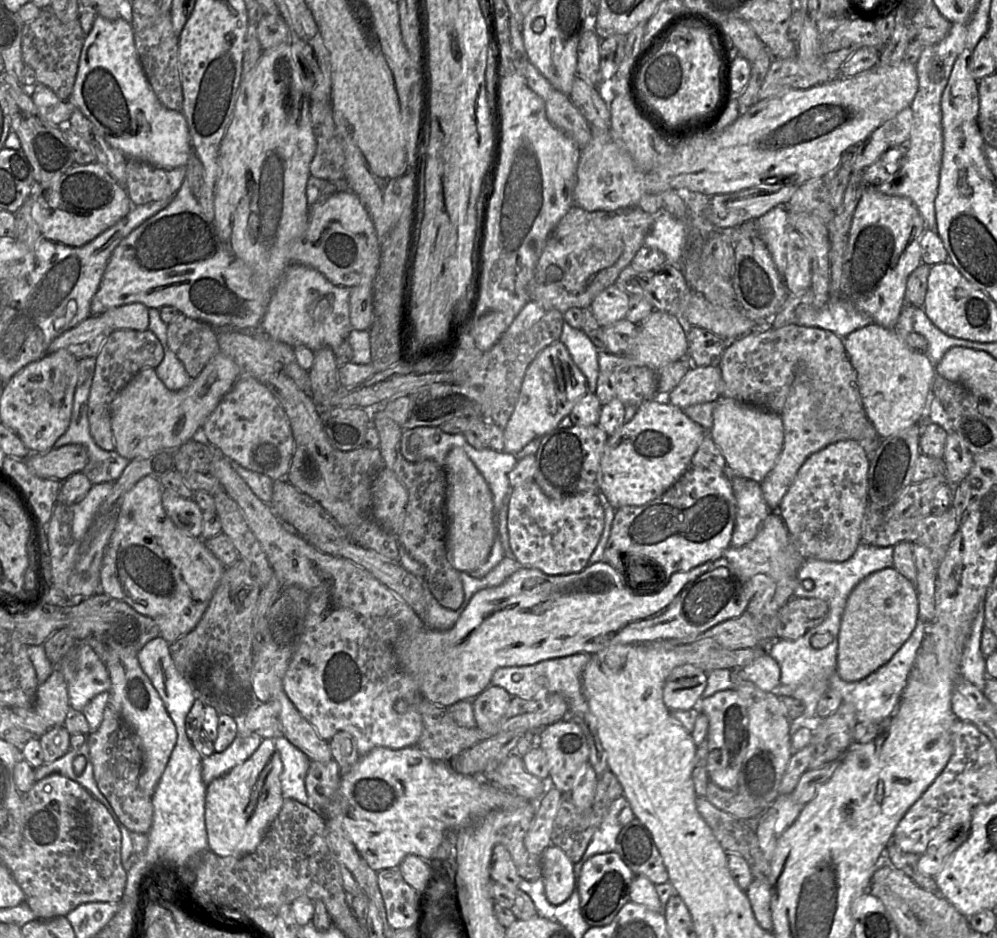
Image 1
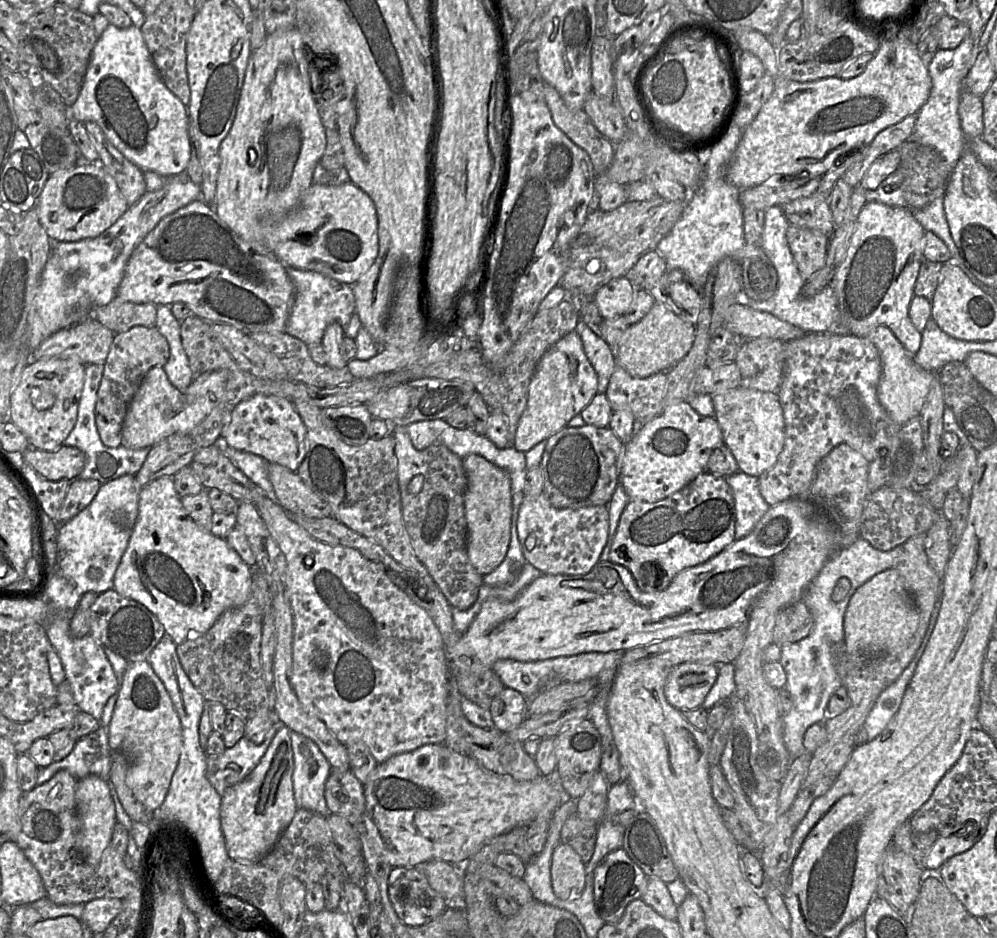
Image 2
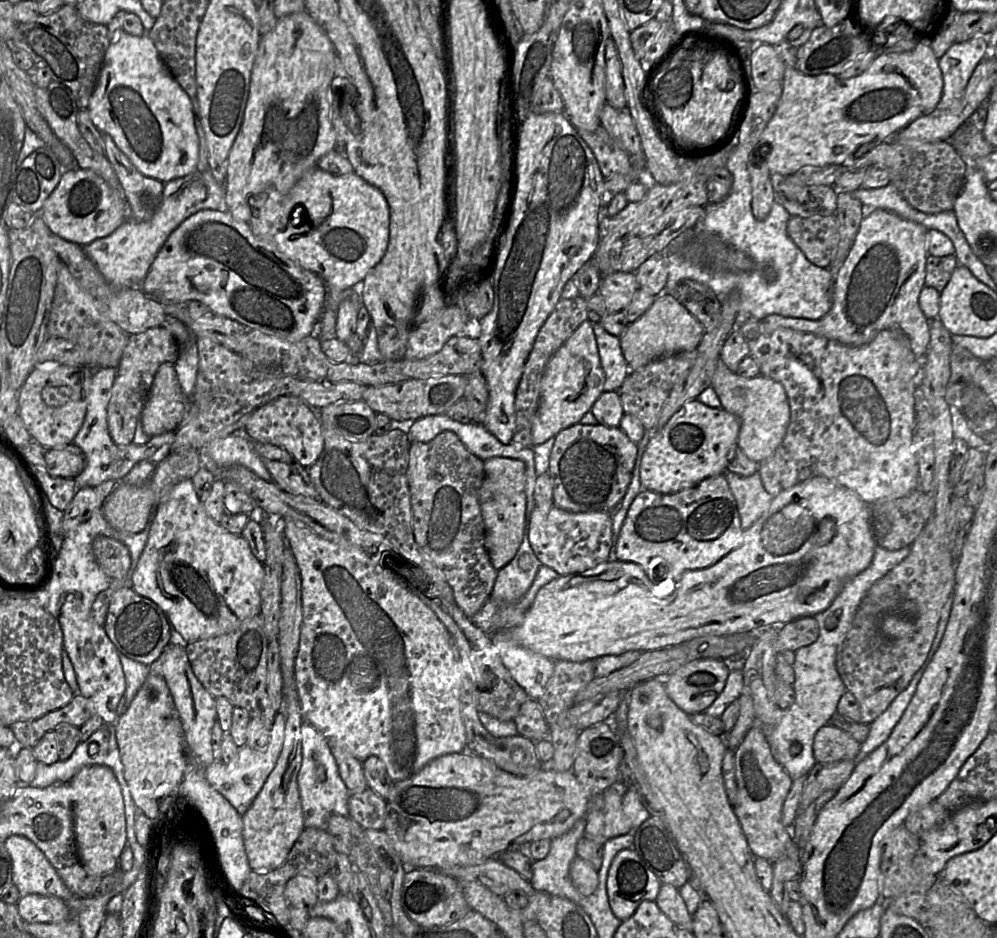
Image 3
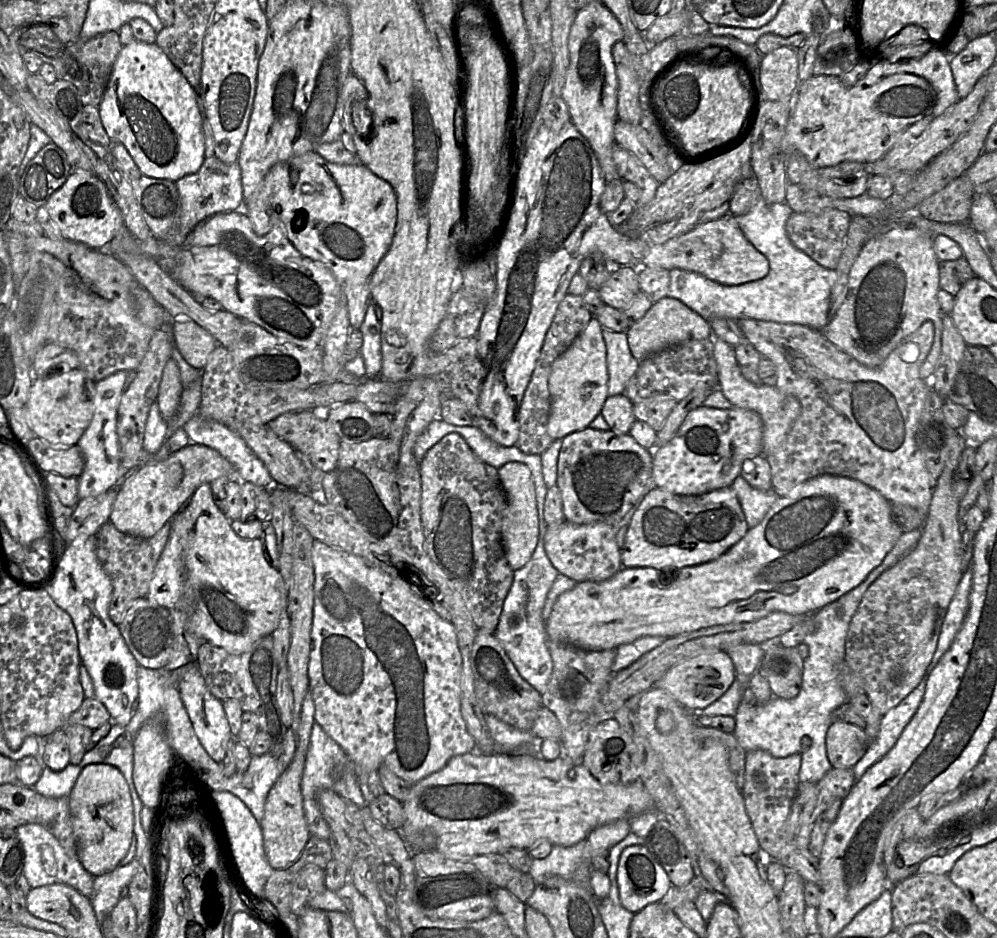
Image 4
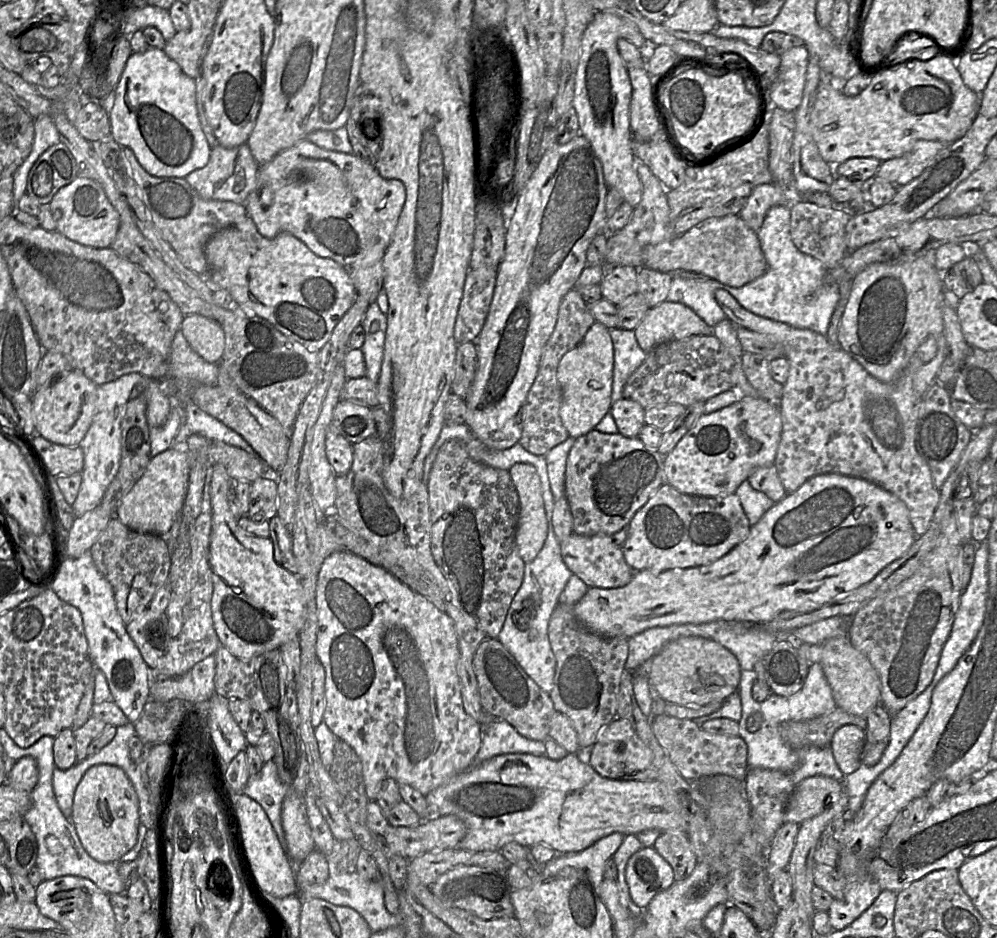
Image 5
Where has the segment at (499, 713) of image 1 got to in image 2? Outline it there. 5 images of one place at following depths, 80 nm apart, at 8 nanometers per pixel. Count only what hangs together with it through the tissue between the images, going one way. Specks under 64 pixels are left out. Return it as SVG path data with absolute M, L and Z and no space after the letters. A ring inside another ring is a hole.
M505 687L493 699L489 711L495 728L501 732L508 732L527 718L527 699L519 692Z

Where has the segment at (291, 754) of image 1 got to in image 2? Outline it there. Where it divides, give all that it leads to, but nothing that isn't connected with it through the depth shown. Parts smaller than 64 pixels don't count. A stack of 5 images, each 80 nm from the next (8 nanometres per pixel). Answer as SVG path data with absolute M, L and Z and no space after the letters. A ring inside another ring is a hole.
M291 733L294 760L293 789L299 808L328 817L325 785L332 767L318 746L309 738Z

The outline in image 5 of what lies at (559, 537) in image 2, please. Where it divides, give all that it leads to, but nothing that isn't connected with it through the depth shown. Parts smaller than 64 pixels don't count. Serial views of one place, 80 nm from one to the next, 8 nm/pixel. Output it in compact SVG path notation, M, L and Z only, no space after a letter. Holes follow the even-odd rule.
M573 533L561 541L561 556L571 573L581 579L588 587L604 589L626 586L635 571L625 561L621 548L607 535L584 536Z

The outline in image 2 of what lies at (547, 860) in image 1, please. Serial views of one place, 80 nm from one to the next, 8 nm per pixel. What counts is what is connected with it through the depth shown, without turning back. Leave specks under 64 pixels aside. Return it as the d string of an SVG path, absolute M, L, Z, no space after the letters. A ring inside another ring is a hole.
M560 843L551 860L551 884L560 900L575 899L586 886L586 864L568 845Z

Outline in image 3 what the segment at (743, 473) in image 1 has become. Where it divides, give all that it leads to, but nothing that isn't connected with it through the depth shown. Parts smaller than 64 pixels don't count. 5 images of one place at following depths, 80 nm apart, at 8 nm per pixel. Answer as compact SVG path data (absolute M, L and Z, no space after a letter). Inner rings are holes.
M718 358L711 388L719 397L721 408L740 420L736 448L759 465L770 458L785 438L790 422L790 406L783 386L764 376L741 377Z

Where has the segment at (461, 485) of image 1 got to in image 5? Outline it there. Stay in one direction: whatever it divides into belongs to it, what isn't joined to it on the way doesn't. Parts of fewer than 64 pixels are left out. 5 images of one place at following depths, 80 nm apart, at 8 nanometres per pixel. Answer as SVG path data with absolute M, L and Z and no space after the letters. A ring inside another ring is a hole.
M516 463L508 472L520 503L515 542L520 557L527 564L541 551L548 536L541 481L530 464Z

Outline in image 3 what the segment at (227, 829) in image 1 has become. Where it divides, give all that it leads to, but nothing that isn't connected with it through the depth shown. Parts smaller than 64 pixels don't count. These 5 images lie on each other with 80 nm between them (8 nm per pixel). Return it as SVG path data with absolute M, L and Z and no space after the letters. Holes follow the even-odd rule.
M292 684L291 688L286 690L286 695L283 696L283 711L280 713L284 713L286 717L281 754L260 793L243 814L245 850L249 865L255 872L268 872L281 866L305 828L297 782L303 756L301 728L304 719L300 698L297 697L296 684Z

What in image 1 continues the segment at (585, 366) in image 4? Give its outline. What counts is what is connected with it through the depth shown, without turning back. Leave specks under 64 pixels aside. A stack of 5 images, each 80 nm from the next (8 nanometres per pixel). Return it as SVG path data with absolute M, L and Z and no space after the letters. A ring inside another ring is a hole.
M558 340L544 348L525 373L515 409L504 428L504 451L517 454L534 438L543 437L558 428L559 423L570 414L573 407L587 392L587 380L574 363L566 346Z

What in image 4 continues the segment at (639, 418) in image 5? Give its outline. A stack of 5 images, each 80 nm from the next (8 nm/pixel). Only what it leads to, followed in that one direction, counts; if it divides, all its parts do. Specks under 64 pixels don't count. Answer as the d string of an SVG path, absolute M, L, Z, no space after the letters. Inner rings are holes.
M625 395L608 396L600 415L616 433L629 434L631 426L637 420L633 412L633 402Z

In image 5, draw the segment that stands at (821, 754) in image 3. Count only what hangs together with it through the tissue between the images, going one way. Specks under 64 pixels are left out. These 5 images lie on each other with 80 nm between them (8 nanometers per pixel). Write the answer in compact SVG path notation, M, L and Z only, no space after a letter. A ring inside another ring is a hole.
M844 725L833 735L830 743L835 761L844 774L850 774L861 765L865 732L854 725Z

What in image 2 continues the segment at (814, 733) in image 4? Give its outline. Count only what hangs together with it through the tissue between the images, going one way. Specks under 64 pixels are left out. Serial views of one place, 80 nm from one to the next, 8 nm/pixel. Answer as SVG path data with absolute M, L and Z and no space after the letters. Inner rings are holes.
M859 538L851 546L839 549L836 554L831 556L805 590L802 600L813 615L814 627L804 639L780 646L779 662L784 667L787 676L783 689L788 691L793 699L792 709L783 716L783 738L791 761L807 752L803 745L806 730L814 724L821 724L826 719L829 699L842 686L834 665L832 646L844 639L844 617L851 597L873 576L894 568L902 551L902 546L882 551ZM842 578L850 581L850 589L841 601L835 602L832 595Z

